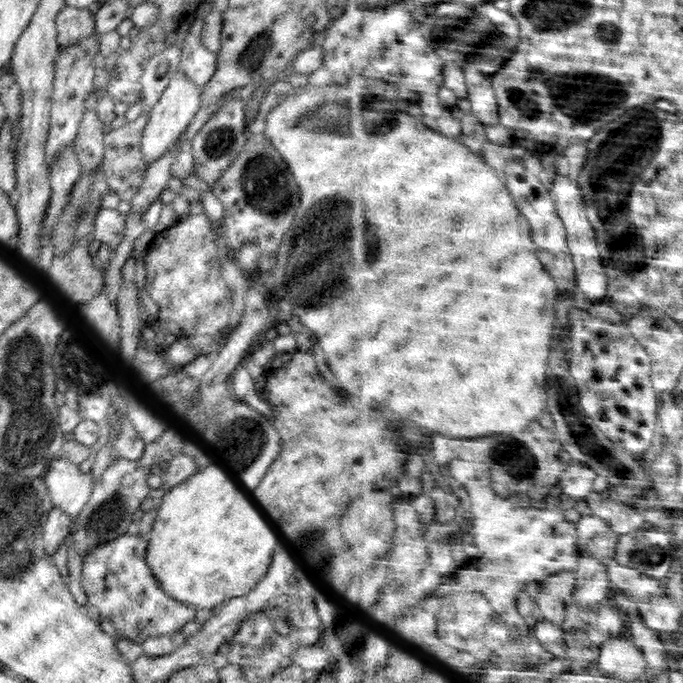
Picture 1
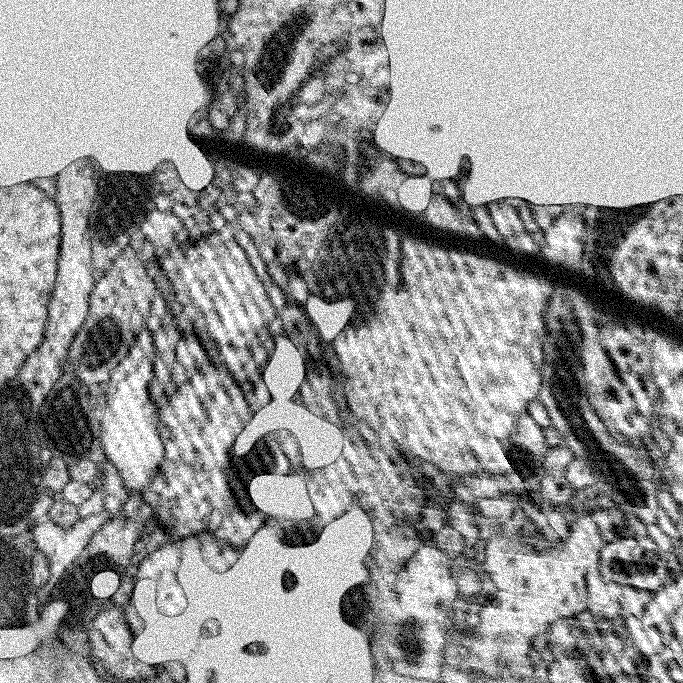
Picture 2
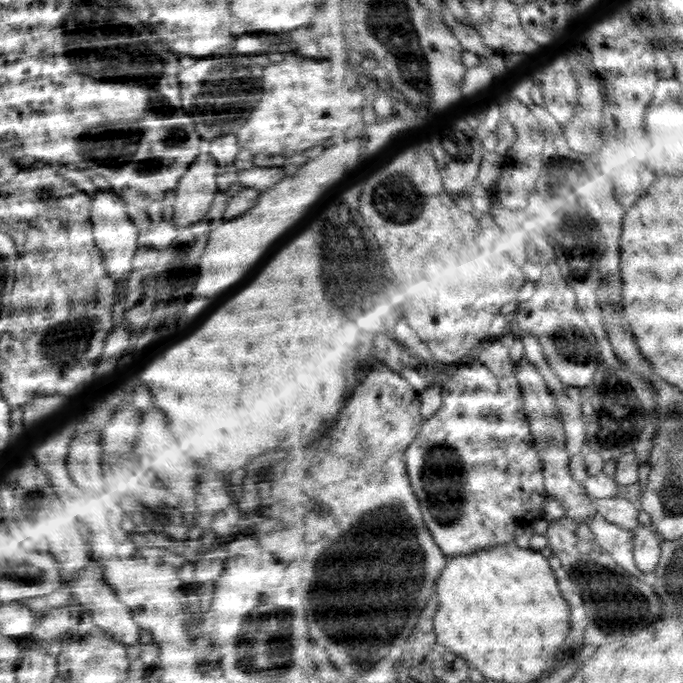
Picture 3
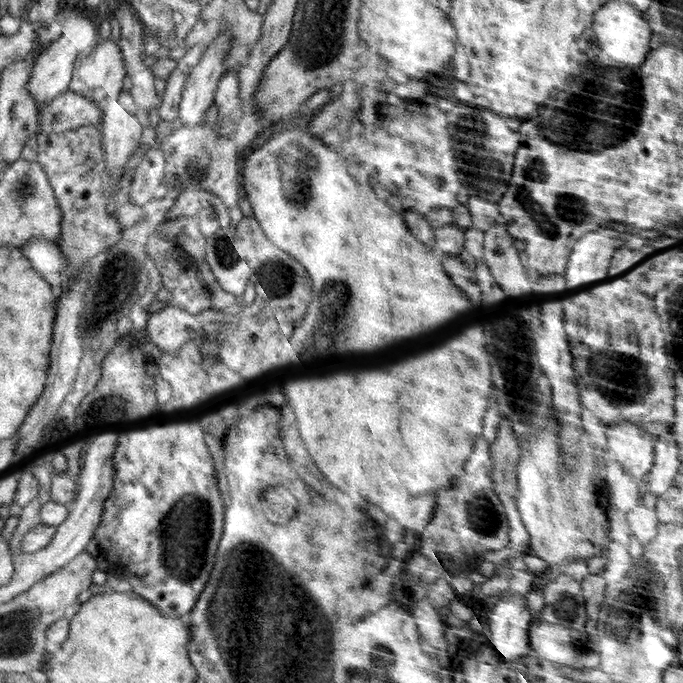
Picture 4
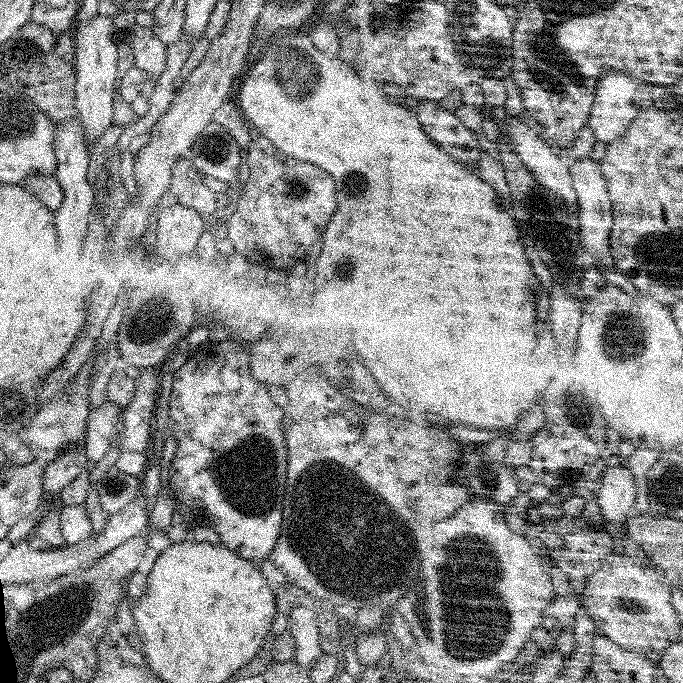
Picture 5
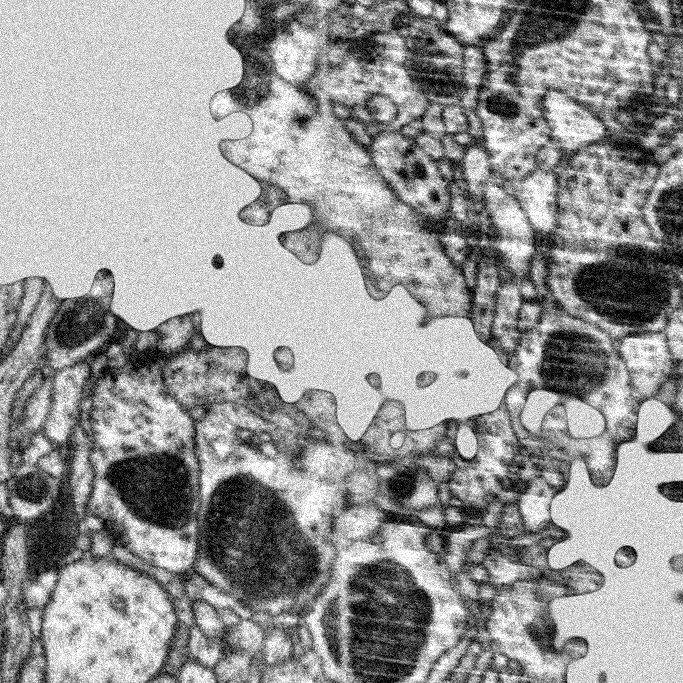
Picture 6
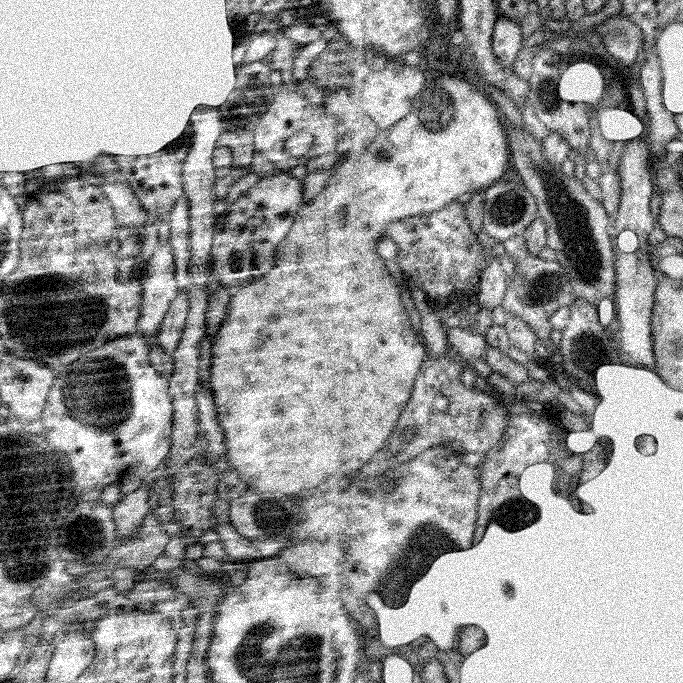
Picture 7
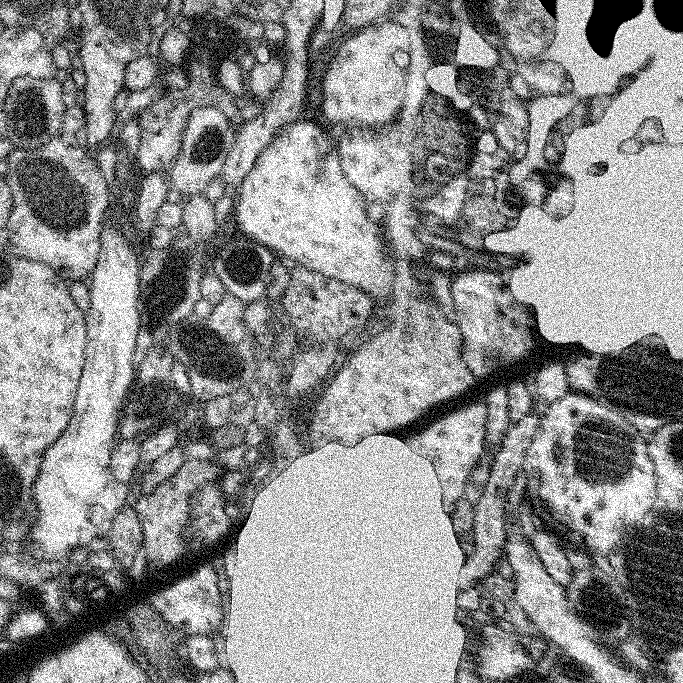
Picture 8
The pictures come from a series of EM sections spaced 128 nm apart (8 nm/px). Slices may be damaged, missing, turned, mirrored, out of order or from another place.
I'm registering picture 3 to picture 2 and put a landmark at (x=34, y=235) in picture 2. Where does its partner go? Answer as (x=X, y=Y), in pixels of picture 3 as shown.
(x=649, y=244)

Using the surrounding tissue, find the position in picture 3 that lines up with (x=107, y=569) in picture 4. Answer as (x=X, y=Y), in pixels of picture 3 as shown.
(x=536, y=534)

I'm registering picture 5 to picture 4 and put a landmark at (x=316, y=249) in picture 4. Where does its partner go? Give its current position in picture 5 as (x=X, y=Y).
(x=331, y=151)

